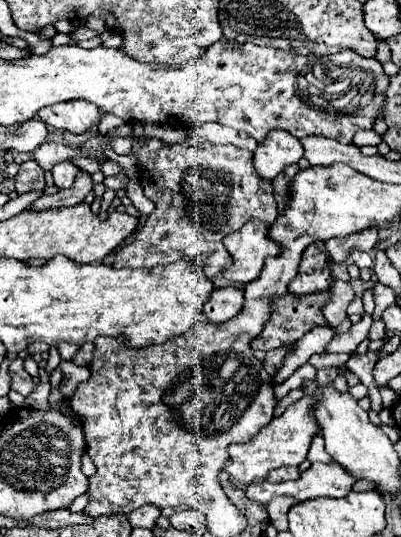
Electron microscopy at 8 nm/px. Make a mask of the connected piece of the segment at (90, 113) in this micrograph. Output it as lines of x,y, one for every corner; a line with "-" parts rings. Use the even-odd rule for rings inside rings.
68,100
56,106
46,106
38,116
54,130
66,130
72,134
82,134
100,120
98,106
84,100

